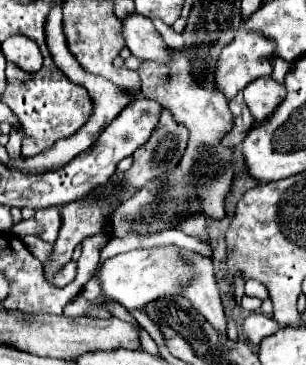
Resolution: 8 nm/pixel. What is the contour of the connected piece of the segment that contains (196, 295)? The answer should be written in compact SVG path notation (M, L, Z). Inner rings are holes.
M183 251L183 255L185 255L185 259L189 259L189 263L193 263L197 267L197 279L193 279L193 283L185 289L183 295L193 303L193 307L209 323L213 323L213 327L217 327L217 331L225 333L227 331L225 313L223 313L217 283L215 283L211 259L207 259L199 253L193 253L193 251Z

